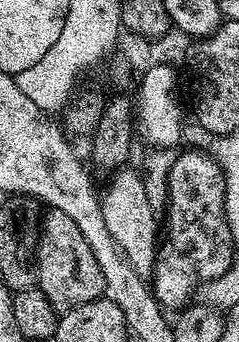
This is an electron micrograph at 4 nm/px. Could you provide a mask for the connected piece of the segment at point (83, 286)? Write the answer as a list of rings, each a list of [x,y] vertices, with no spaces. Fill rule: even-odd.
[[[48,209],[43,214],[34,264],[36,285],[46,295],[46,299],[50,299],[57,314],[63,315],[82,303],[90,303],[105,296],[102,267],[98,267],[98,259],[94,259],[94,251],[90,243],[82,239],[82,231],[78,231],[74,219],[70,219],[70,215],[63,211]]]

